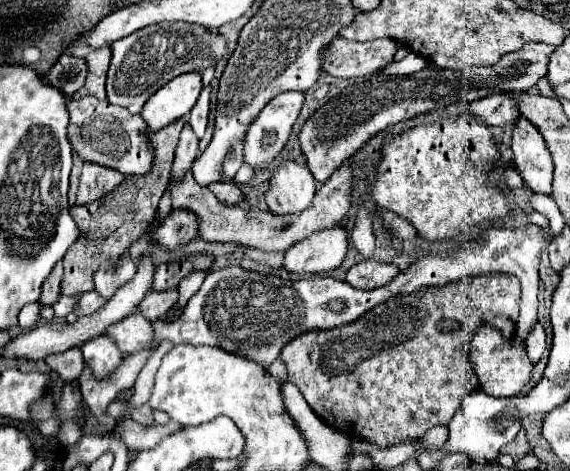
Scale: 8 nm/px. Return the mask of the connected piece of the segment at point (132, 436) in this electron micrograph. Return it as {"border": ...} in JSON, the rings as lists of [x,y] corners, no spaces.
{"border":[[[126,421],[124,425],[116,425],[116,429],[112,429],[112,435],[120,435],[128,449],[148,449],[180,427],[182,425],[176,421],[170,421],[166,425],[140,425],[136,421]]]}

